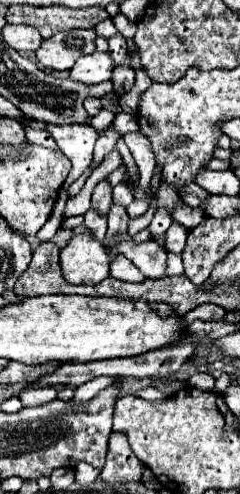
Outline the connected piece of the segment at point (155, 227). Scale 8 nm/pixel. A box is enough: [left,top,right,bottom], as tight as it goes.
[149,210,171,238]

